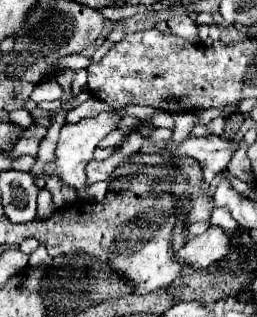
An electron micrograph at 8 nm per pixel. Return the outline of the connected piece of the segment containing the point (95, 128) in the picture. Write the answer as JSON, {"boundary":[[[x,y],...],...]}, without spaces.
{"boundary":[[[110,108],[106,112],[100,112],[98,116],[94,118],[82,118],[80,122],[76,124],[64,124],[62,130],[60,130],[60,140],[58,140],[58,148],[56,148],[56,164],[54,166],[46,166],[44,172],[46,174],[58,174],[62,178],[64,184],[76,188],[76,192],[82,196],[82,198],[88,198],[88,200],[94,200],[94,202],[100,202],[104,200],[104,194],[108,190],[108,184],[96,184],[96,186],[86,186],[86,174],[84,174],[84,168],[86,164],[92,160],[92,154],[98,146],[98,142],[108,136],[112,130],[116,130],[118,122],[122,120],[124,116],[124,108]]]}

